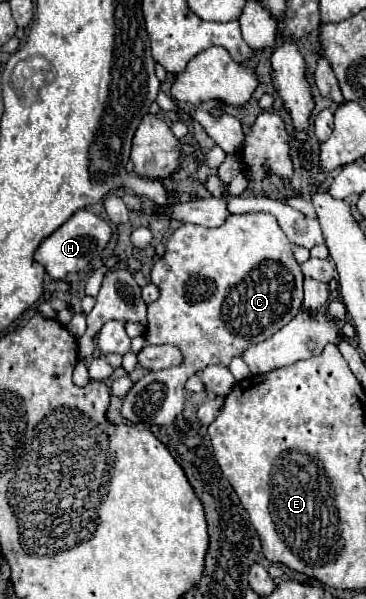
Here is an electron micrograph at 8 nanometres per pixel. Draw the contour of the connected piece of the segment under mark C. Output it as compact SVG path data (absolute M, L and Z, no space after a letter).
M244 213L244 215L232 215L224 225L216 227L216 229L208 229L208 227L200 227L200 225L194 225L194 223L186 223L182 225L178 231L174 231L174 235L170 237L168 245L166 245L166 253L164 257L154 263L152 267L152 273L150 273L150 281L154 285L160 287L160 297L158 301L150 303L148 305L148 325L146 325L146 341L148 343L170 343L170 345L176 345L180 351L182 351L182 365L178 367L170 367L170 369L162 369L162 371L147 372L143 377L140 377L134 387L128 391L128 395L124 397L124 405L122 405L122 415L132 421L132 423L154 423L154 425L170 425L172 419L176 419L182 409L184 409L184 385L186 381L196 375L198 371L202 371L206 365L222 365L222 367L228 367L230 361L240 355L246 347L254 345L254 343L260 343L268 337L272 337L278 329L282 329L282 325L290 323L300 307L302 307L302 271L300 271L300 265L296 263L294 255L292 255L292 243L288 241L286 233L280 229L278 221L274 215L268 215L268 213Z

